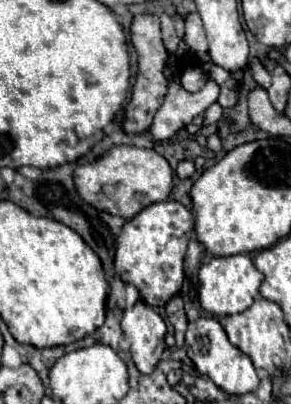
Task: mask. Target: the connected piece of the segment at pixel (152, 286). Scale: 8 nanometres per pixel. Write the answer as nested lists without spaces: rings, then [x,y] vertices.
[[[161,201],[145,207],[127,221],[116,239],[115,269],[125,283],[139,289],[151,307],[163,307],[181,291],[183,257],[193,231],[193,215],[177,201]]]

